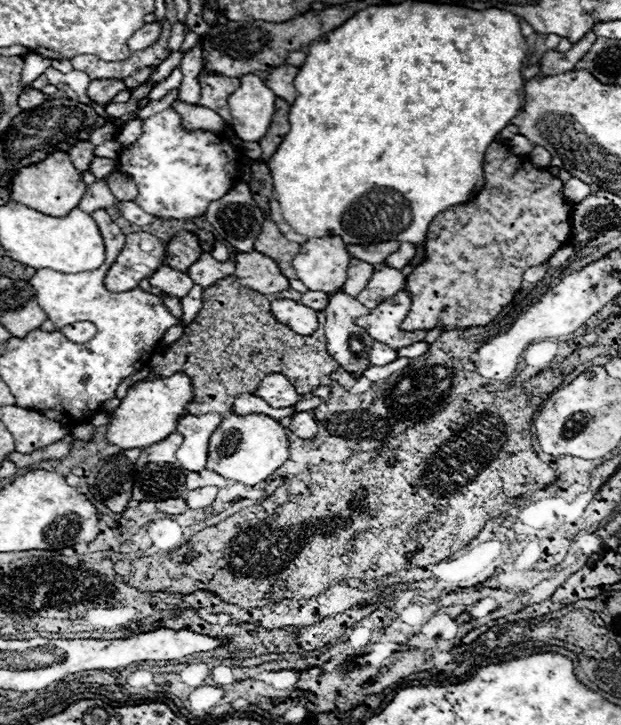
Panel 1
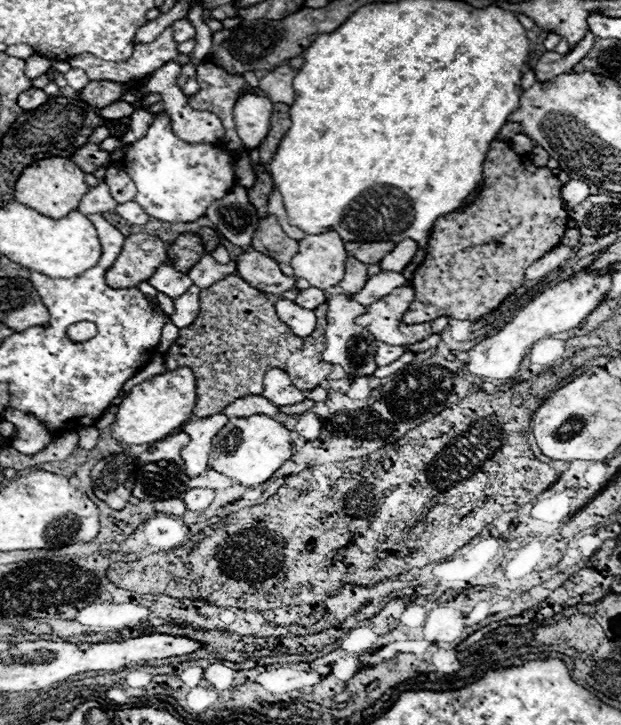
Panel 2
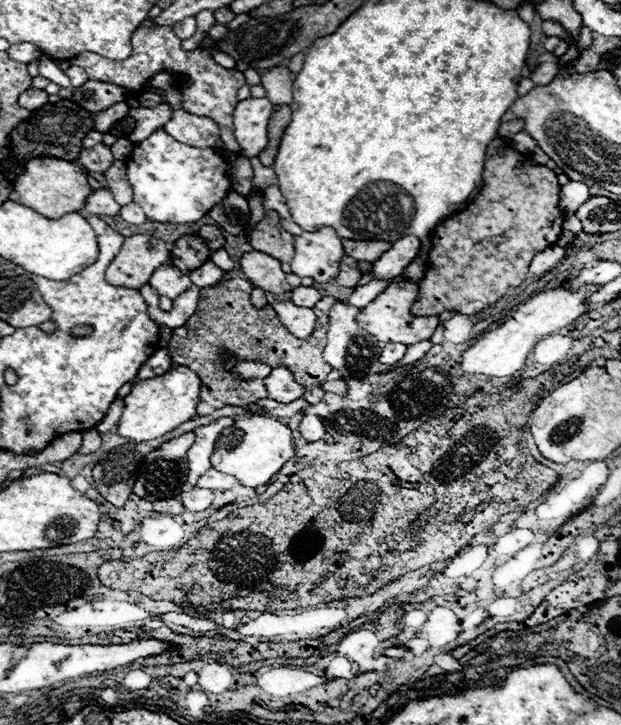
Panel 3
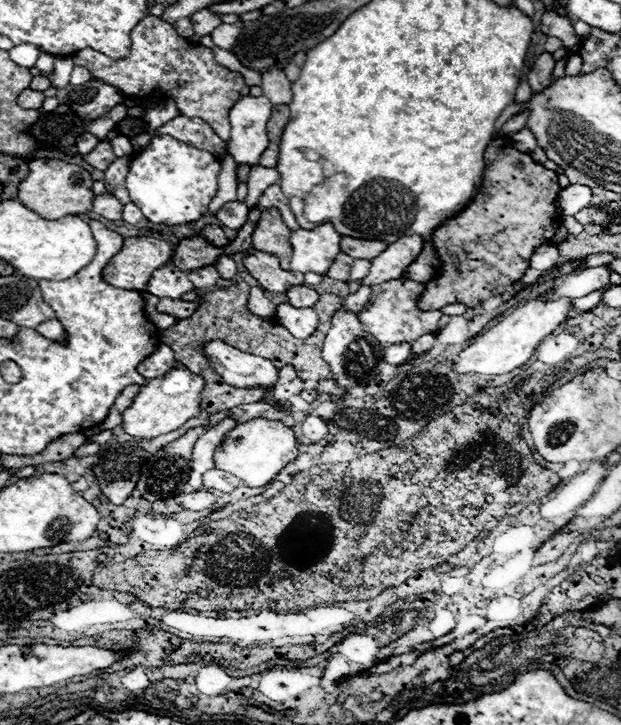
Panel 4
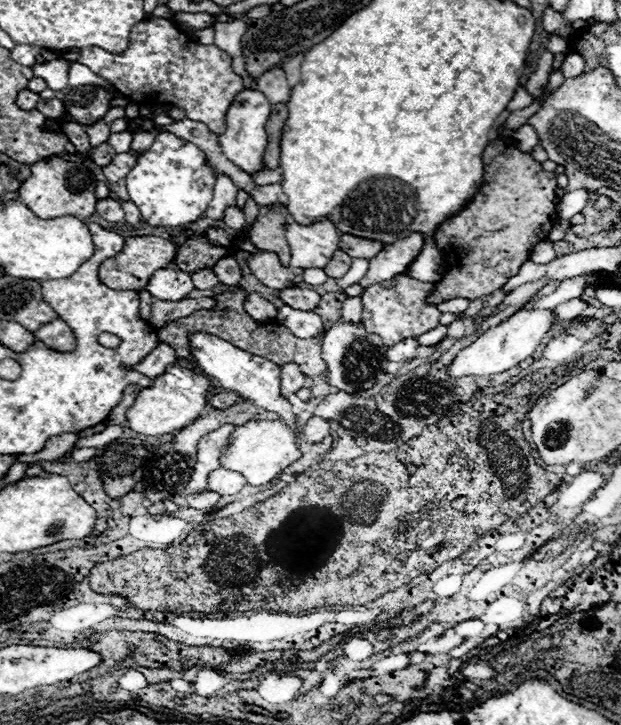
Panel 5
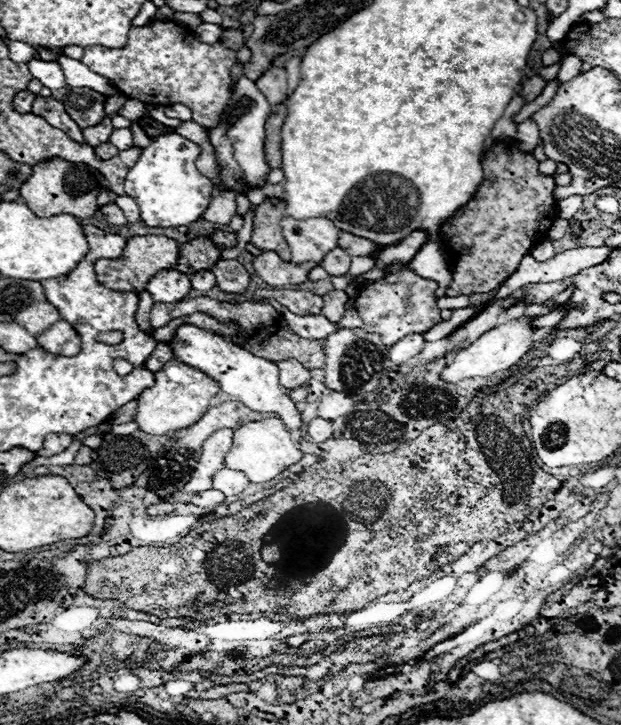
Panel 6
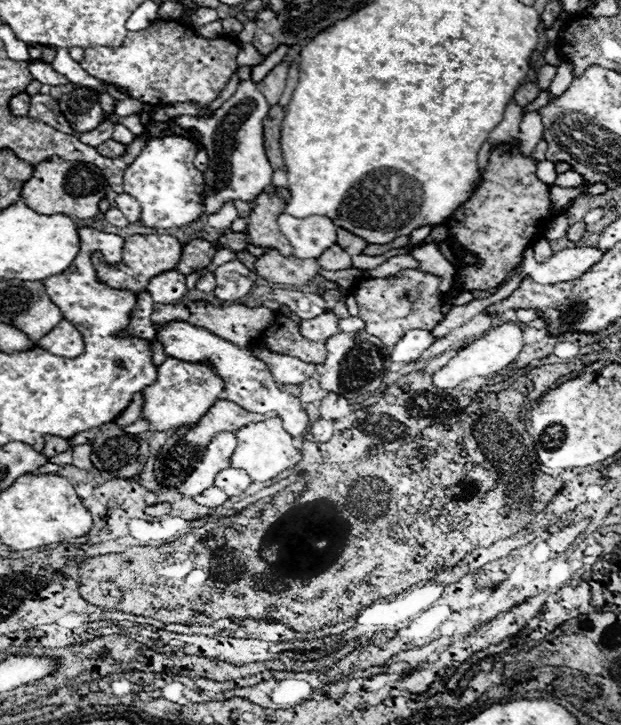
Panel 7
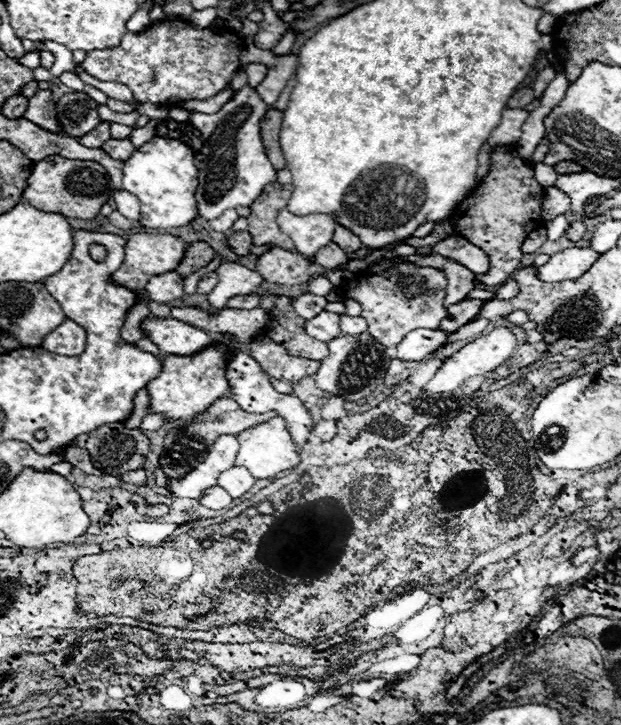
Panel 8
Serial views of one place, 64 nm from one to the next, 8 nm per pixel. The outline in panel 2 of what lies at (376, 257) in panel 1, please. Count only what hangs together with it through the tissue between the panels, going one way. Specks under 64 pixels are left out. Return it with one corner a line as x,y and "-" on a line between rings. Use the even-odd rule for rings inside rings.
344,242
348,256
354,256
356,260
362,260
364,264
378,264
390,250
396,248
392,242
382,242
382,244
352,244

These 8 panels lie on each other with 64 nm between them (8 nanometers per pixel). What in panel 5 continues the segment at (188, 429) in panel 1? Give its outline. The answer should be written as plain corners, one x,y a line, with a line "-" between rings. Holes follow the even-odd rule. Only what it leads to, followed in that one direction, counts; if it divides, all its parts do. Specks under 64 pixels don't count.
224,424
218,430
210,432
208,436
200,438
196,466
188,482
190,492
202,492
208,488
208,474
220,468
220,450
228,444
228,436
232,434
232,430
234,430
234,424

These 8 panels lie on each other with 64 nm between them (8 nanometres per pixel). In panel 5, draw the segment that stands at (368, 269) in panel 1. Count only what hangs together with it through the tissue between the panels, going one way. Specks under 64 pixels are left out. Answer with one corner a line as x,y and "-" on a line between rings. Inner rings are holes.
338,250
338,252
330,258
328,268
324,268
324,272
326,272
330,278
342,278
342,276
348,272
350,264
352,264
352,258
350,258
348,254
344,254
342,250

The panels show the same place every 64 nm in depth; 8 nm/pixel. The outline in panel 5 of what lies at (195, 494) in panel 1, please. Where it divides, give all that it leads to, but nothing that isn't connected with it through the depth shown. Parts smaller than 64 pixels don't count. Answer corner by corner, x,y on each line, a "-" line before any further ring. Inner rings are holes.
204,490
204,492
198,492
198,494
188,494
186,496
186,504
192,506
192,508
196,508
196,510
208,510
218,500
220,500
220,494
210,492
210,490

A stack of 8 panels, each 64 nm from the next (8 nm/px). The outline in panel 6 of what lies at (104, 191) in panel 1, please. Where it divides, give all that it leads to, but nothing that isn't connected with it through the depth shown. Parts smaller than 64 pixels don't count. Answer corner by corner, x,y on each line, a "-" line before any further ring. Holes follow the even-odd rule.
110,202
110,204
102,206
102,208
100,208
100,214
102,214
102,218
104,218
106,222
110,222
110,224
116,224
116,226
126,224
126,218
124,218
122,210
120,210
114,202

